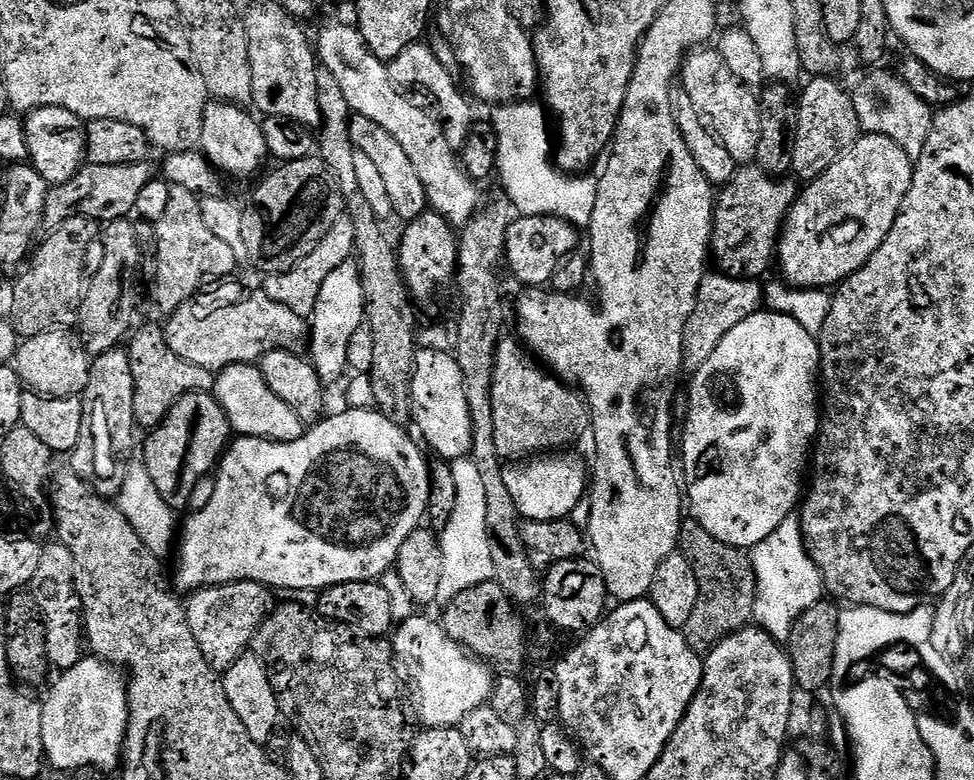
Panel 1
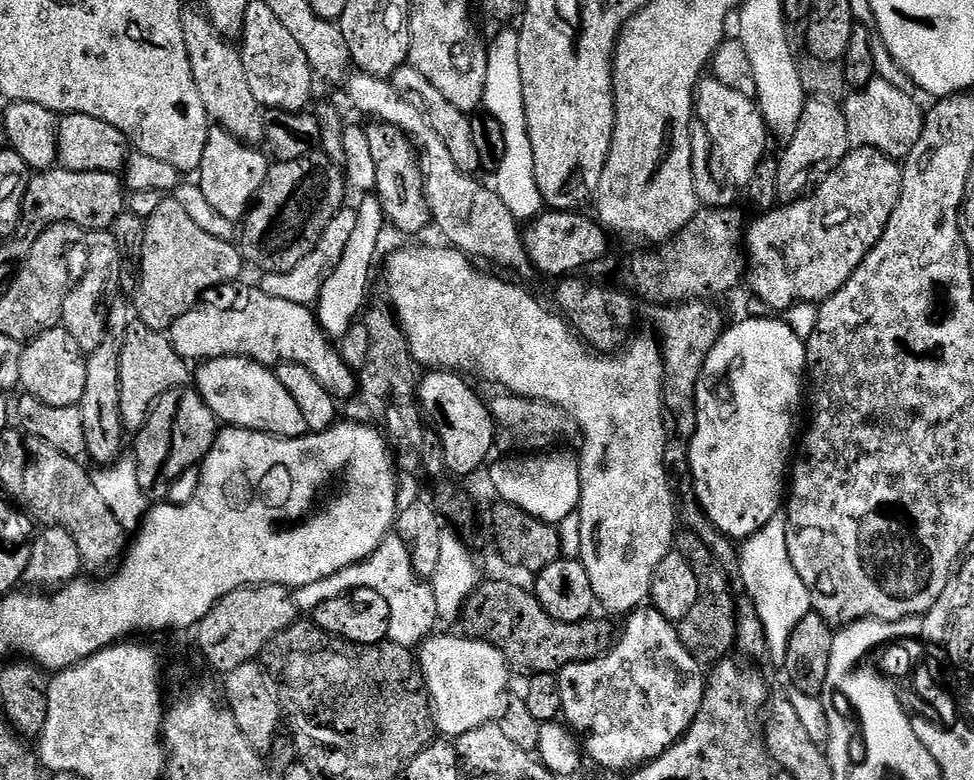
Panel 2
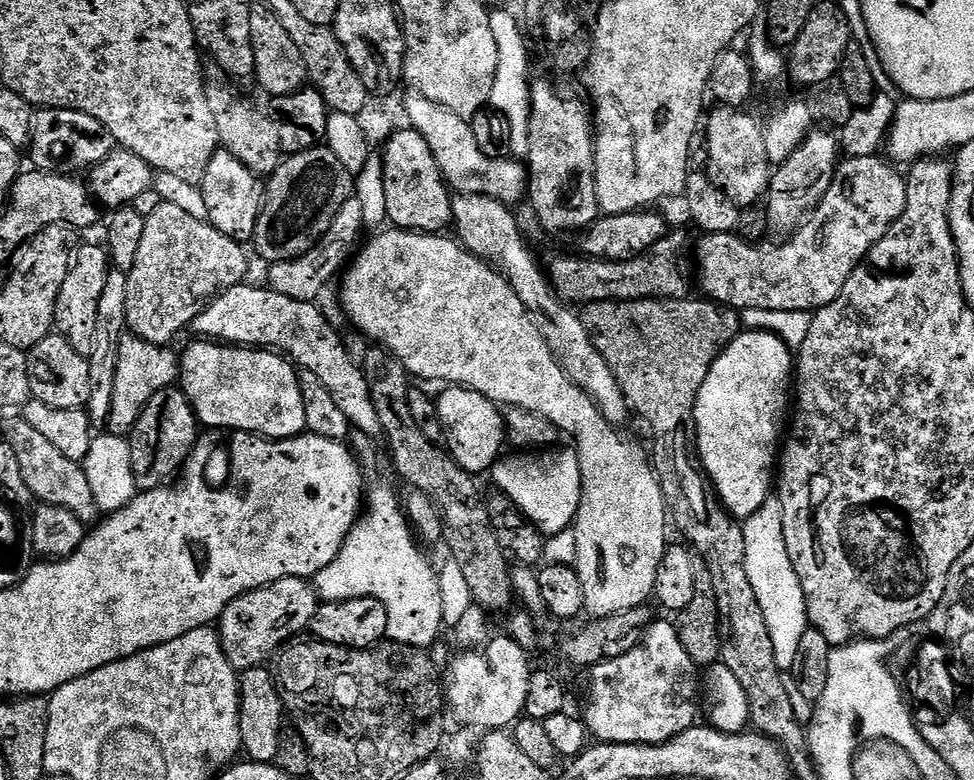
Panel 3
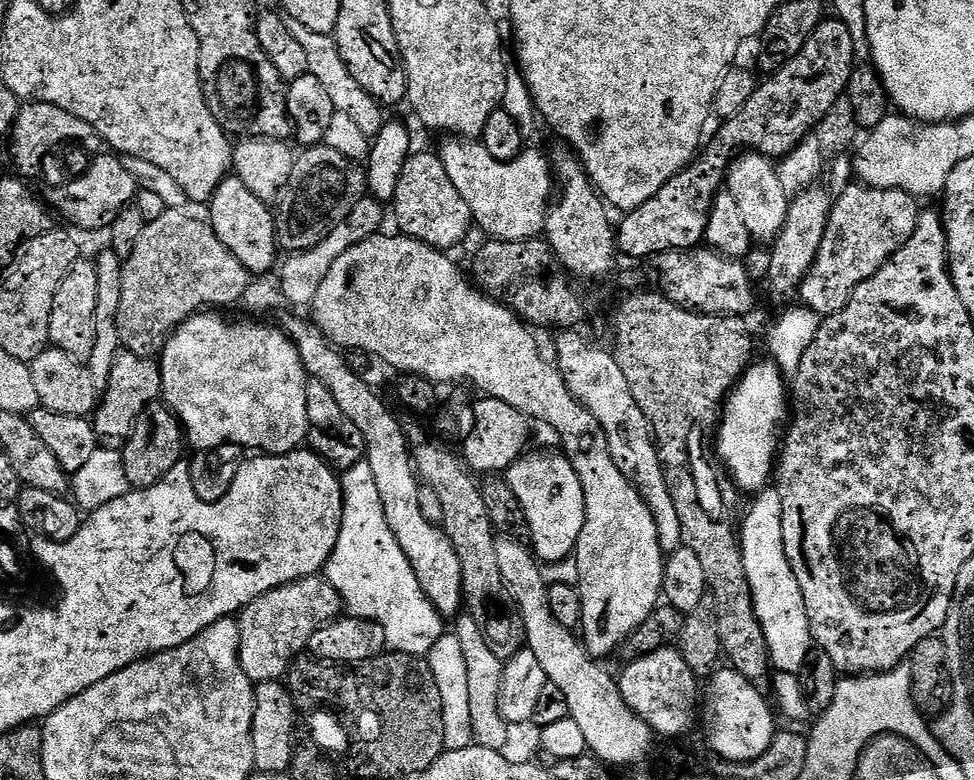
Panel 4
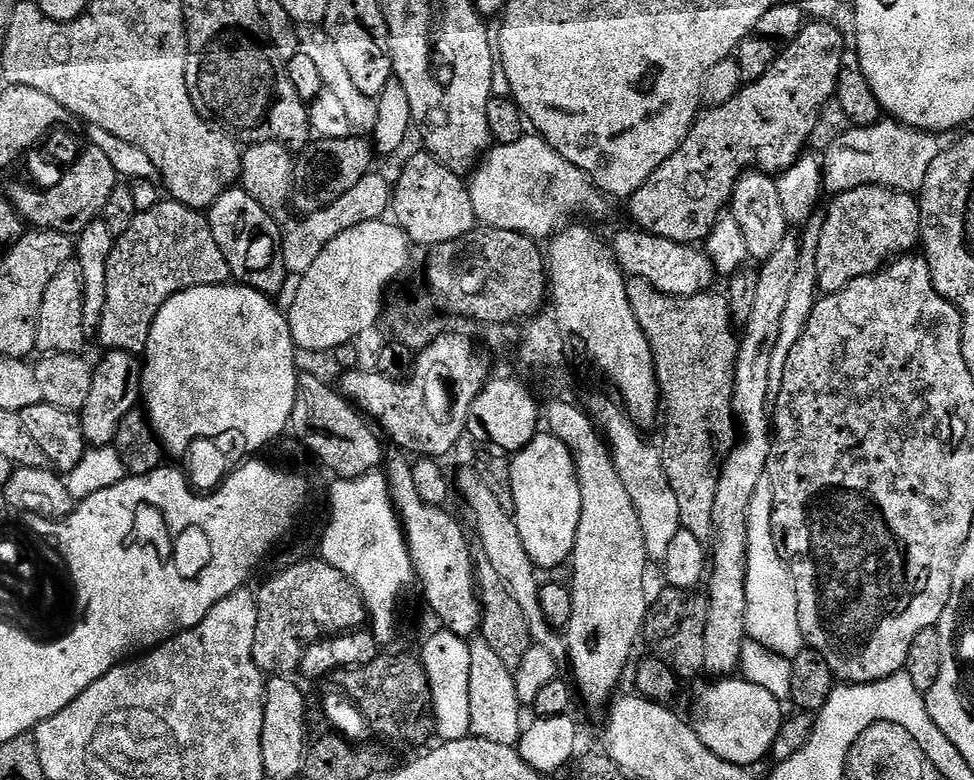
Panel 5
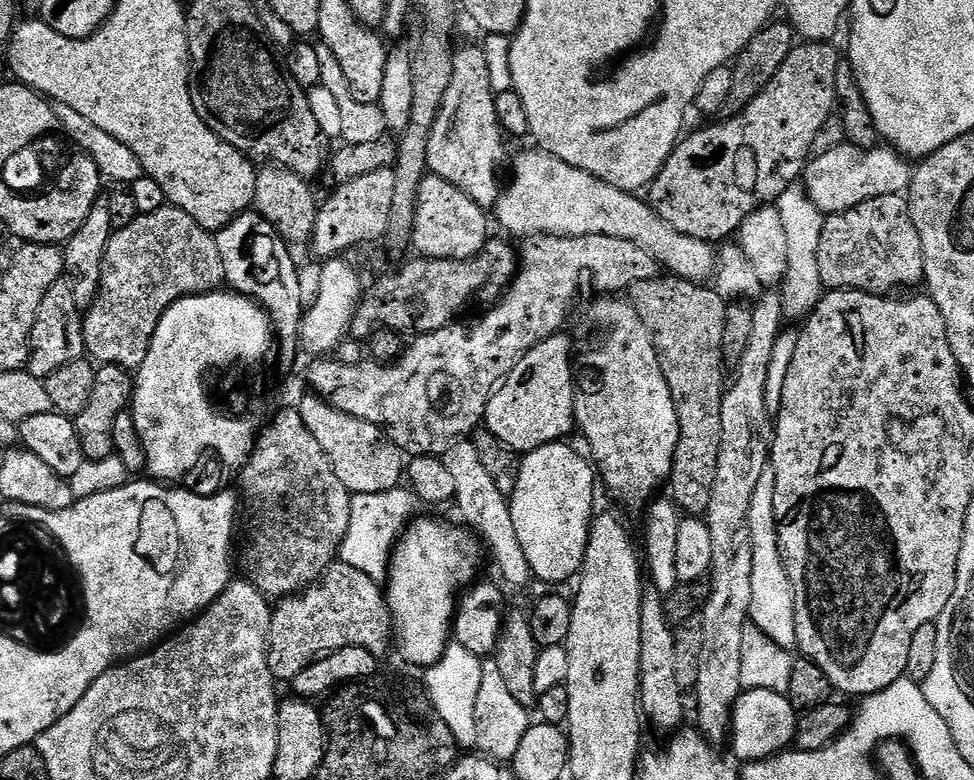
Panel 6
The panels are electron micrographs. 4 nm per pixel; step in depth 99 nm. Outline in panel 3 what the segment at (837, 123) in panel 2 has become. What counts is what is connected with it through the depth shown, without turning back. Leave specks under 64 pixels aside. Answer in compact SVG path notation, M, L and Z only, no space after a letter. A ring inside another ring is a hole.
M818 130L809 131L800 148L773 175L770 195L767 197L766 205L768 204L768 220L776 228L787 226L788 219L792 216L792 212L788 207L792 203L801 204L802 207L810 207L809 209L811 209L814 202L824 199L825 189L836 179L836 169L842 163L841 141L835 135L832 137L828 133L831 131L822 131L826 132L818 132ZM807 184L812 188L807 188Z

